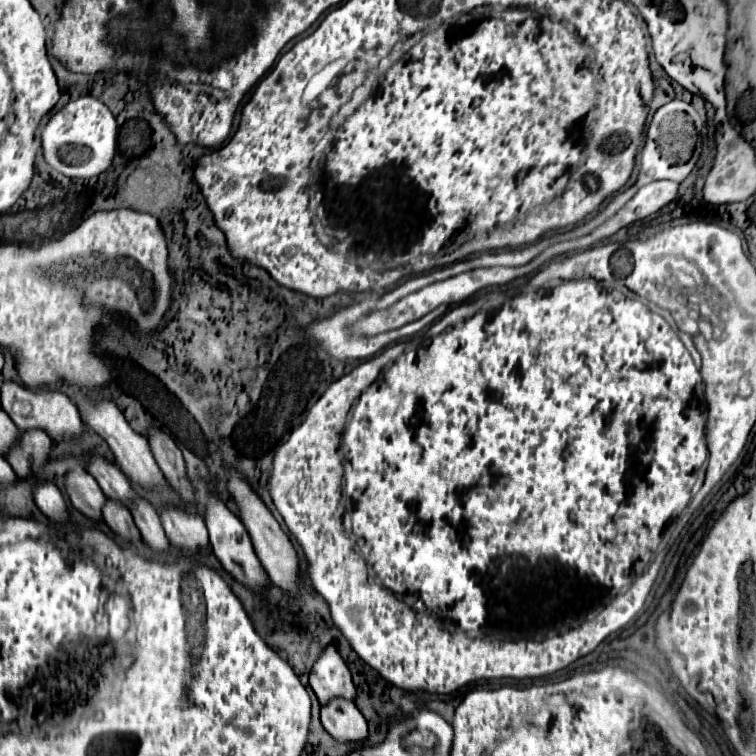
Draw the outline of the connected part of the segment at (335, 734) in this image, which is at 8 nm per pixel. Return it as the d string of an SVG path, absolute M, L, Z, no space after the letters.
M334 700L334 704L324 706L320 714L326 732L342 744L354 744L368 738L368 724L354 702Z

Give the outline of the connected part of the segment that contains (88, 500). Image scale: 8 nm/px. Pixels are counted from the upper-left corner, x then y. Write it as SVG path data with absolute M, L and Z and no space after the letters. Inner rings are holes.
M72 470L66 476L66 490L76 510L80 510L92 522L102 522L102 508L106 504L106 496L86 470Z

